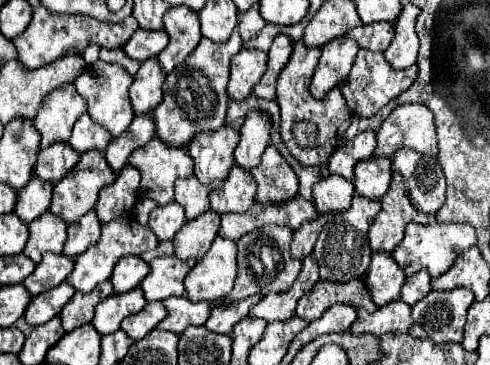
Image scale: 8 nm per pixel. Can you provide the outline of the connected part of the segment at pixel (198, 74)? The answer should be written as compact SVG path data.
M235 29L227 43L215 43L211 39L201 39L195 51L189 53L183 65L167 73L163 83L163 101L153 109L153 119L157 125L157 137L171 147L185 147L197 133L209 133L225 123L227 111L227 81L229 81L229 61L241 49L241 37Z

